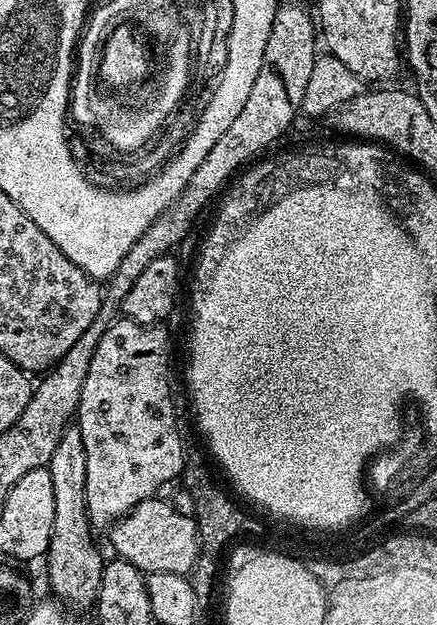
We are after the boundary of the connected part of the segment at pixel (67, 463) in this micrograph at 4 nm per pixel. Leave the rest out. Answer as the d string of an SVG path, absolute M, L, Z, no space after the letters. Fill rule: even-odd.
M68 425L61 433L61 437L57 441L57 449L53 449L53 457L47 462L47 468L53 477L53 533L45 556L47 579L51 582L52 589L55 590L53 595L56 600L62 601L72 608L90 608L99 598L105 556L95 548L94 537L96 538L96 536L93 534L91 519L87 516L87 506L85 505L85 441L81 437L78 426Z

